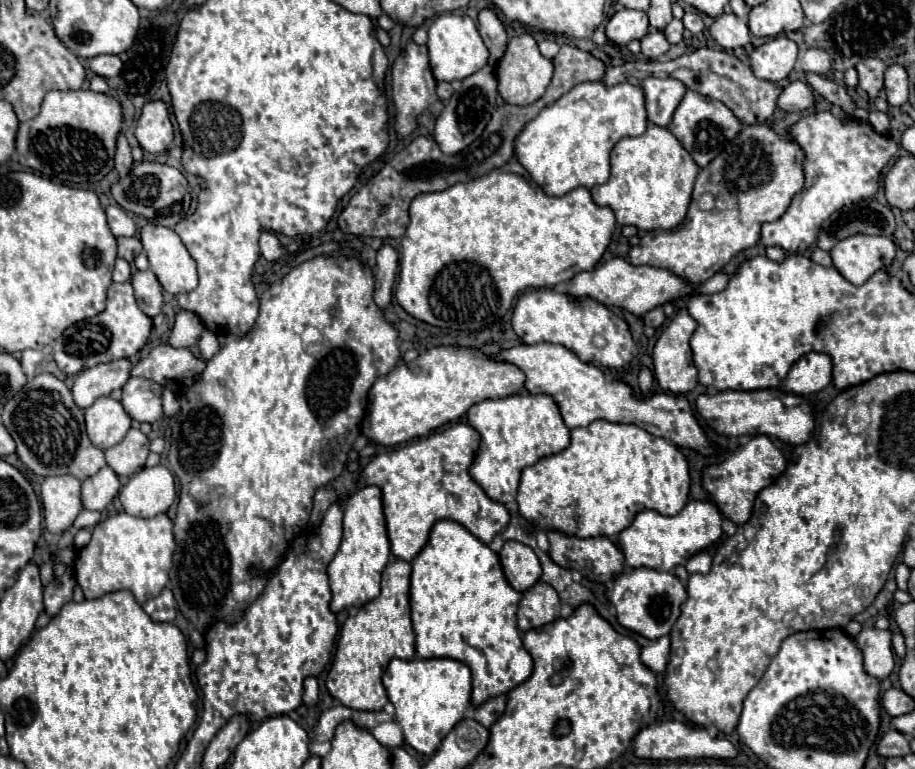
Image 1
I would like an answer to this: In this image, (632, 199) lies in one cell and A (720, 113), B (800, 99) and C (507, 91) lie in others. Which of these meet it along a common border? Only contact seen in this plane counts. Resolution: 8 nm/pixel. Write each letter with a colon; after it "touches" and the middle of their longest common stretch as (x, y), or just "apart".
A: touches (683, 147)
B: apart
C: apart

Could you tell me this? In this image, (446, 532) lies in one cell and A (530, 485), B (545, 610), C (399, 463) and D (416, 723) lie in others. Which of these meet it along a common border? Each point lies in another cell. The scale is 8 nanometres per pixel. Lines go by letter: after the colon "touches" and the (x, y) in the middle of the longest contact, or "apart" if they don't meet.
A: apart
B: touches (516, 615)
C: touches (454, 521)
D: touches (458, 661)

